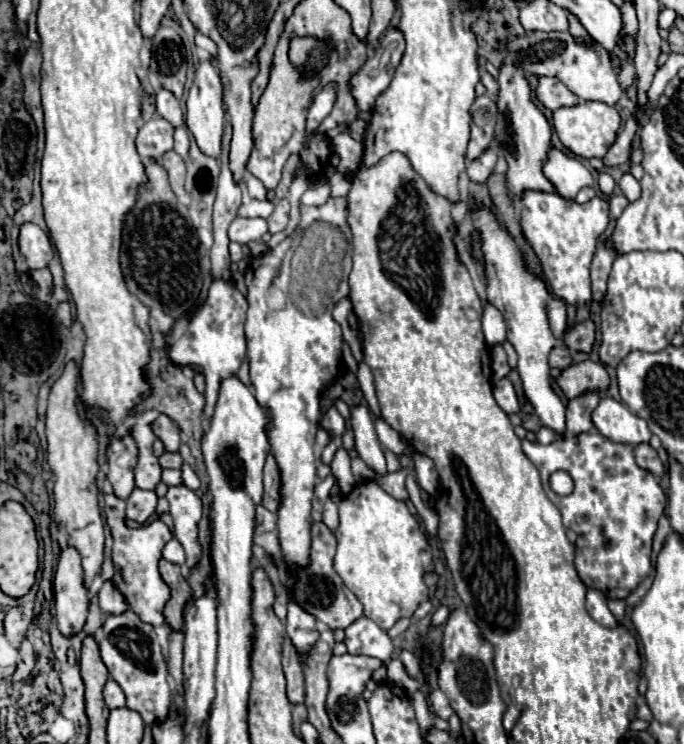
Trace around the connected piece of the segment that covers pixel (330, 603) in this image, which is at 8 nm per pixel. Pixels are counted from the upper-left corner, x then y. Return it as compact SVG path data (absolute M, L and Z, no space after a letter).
M312 523L312 551L310 551L310 565L298 569L298 581L294 585L294 599L312 613L318 621L326 623L330 629L346 629L358 617L364 615L362 603L358 597L346 589L340 575L332 567L332 559L336 553L336 539L334 533L324 523Z

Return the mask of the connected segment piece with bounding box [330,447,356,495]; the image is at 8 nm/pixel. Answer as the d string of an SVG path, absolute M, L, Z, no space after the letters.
M340 447L330 463L330 469L332 469L332 475L336 477L336 483L340 487L340 491L344 495L348 495L348 491L352 491L352 487L356 485L354 477L352 477L352 471L350 471L350 457L346 453L344 447Z

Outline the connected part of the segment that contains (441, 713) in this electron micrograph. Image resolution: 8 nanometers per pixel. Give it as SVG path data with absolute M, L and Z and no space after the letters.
M434 689L434 691L428 695L428 701L430 701L432 711L434 711L438 717L442 717L442 719L450 719L450 715L454 713L452 707L450 707L450 703L448 703L448 699L446 699L446 695L444 695L440 689Z

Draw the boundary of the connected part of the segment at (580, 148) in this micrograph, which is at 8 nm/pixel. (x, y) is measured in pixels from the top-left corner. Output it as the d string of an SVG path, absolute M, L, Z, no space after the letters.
M584 101L576 107L560 107L554 111L554 129L566 149L570 149L574 155L592 159L602 159L608 151L608 147L614 143L616 133L620 129L620 115L614 107L600 103L600 101Z

